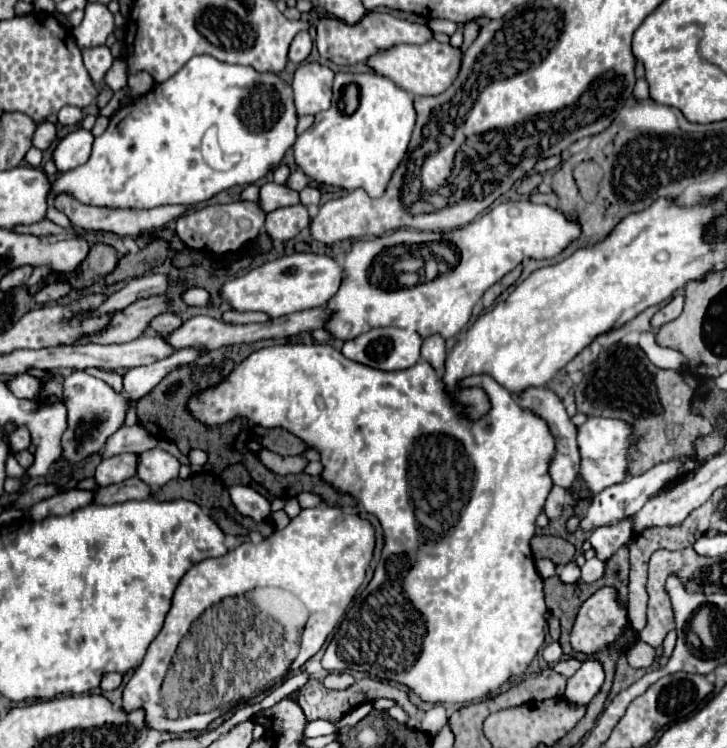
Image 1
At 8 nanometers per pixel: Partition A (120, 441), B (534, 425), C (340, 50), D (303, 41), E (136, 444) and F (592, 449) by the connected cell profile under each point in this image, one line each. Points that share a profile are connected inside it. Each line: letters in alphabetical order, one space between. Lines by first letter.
A E
B
C
D
F

